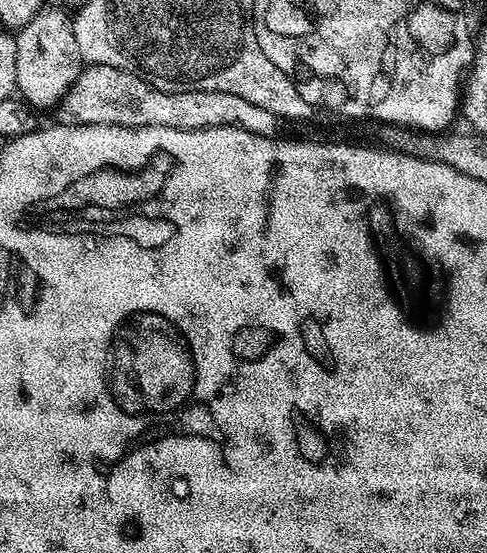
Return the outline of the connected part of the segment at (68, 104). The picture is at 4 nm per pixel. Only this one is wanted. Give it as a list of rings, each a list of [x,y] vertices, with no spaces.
[[[88,65],[81,70],[74,85],[60,99],[54,114],[57,115],[61,127],[81,127],[82,125],[114,125],[115,127],[165,127],[166,129],[182,129],[197,131],[211,127],[237,127],[246,133],[255,135],[277,134],[278,120],[270,109],[262,109],[262,105],[250,105],[243,97],[234,97],[234,93],[218,93],[217,91],[159,91],[134,73],[114,69],[114,65]]]

